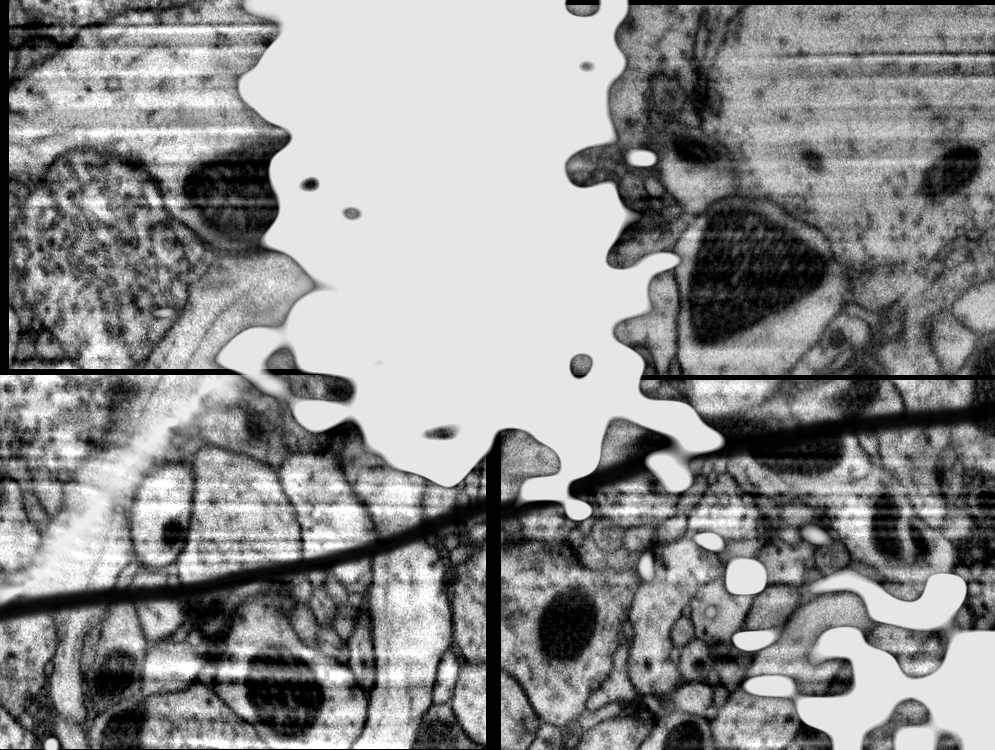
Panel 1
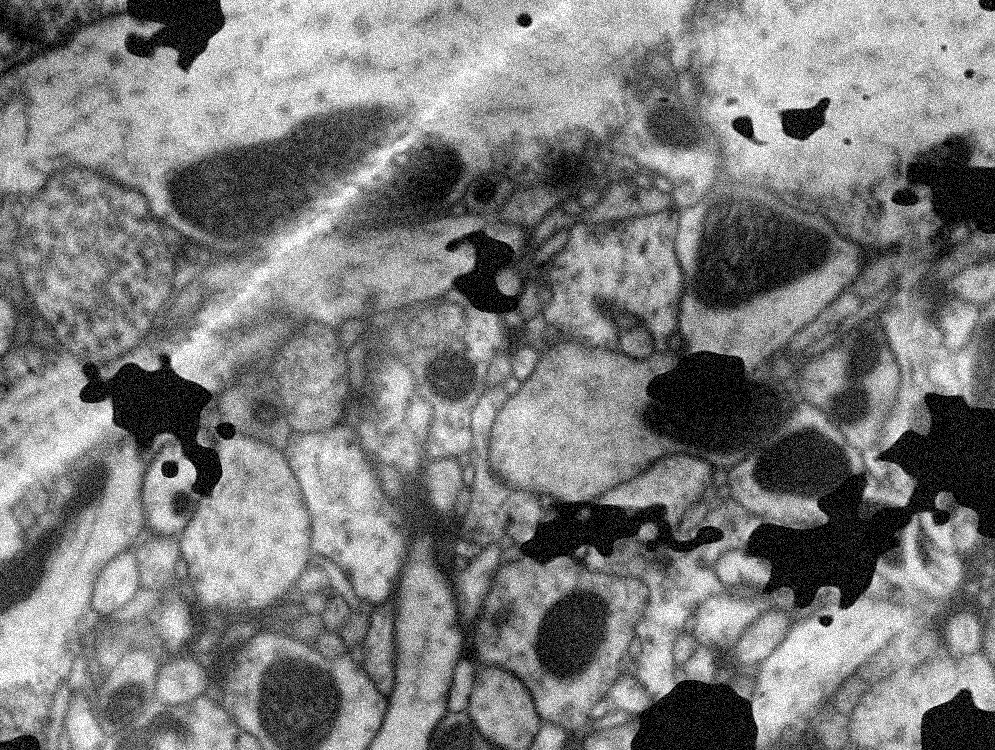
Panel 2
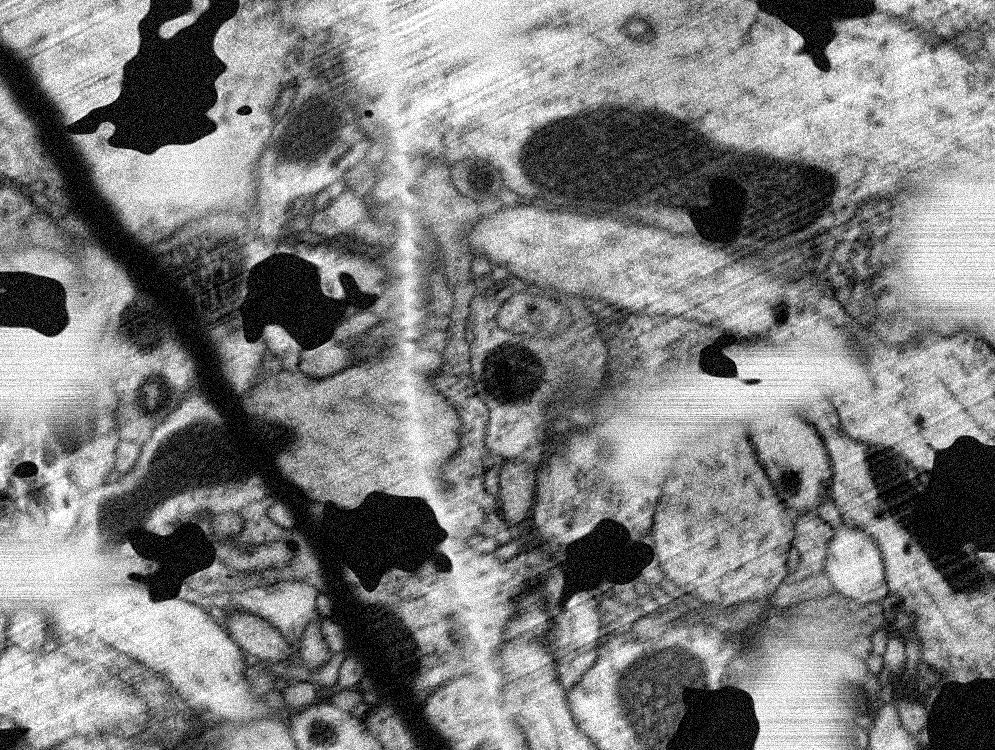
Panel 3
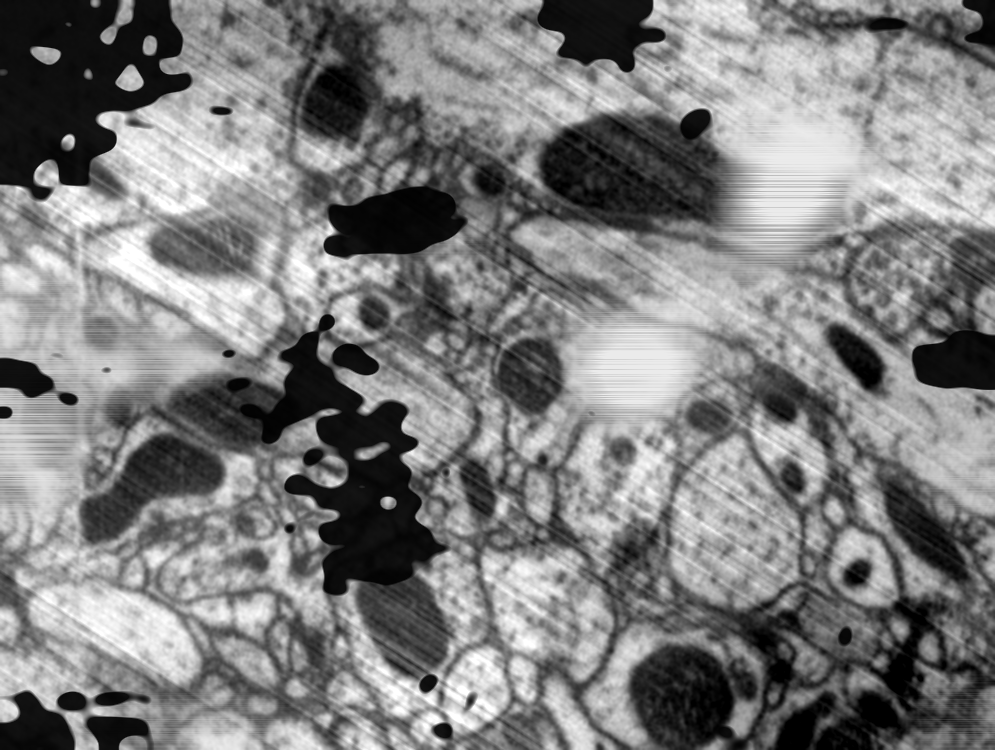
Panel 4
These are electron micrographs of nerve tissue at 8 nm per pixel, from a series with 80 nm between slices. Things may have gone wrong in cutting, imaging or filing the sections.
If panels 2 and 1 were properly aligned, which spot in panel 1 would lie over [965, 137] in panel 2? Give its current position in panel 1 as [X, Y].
[969, 155]

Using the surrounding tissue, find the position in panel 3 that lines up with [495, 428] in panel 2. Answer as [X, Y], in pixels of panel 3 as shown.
[463, 424]

